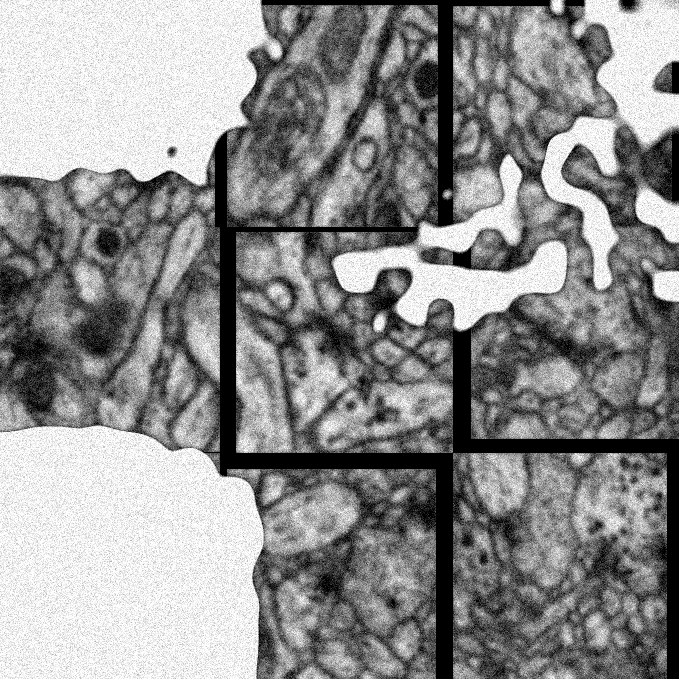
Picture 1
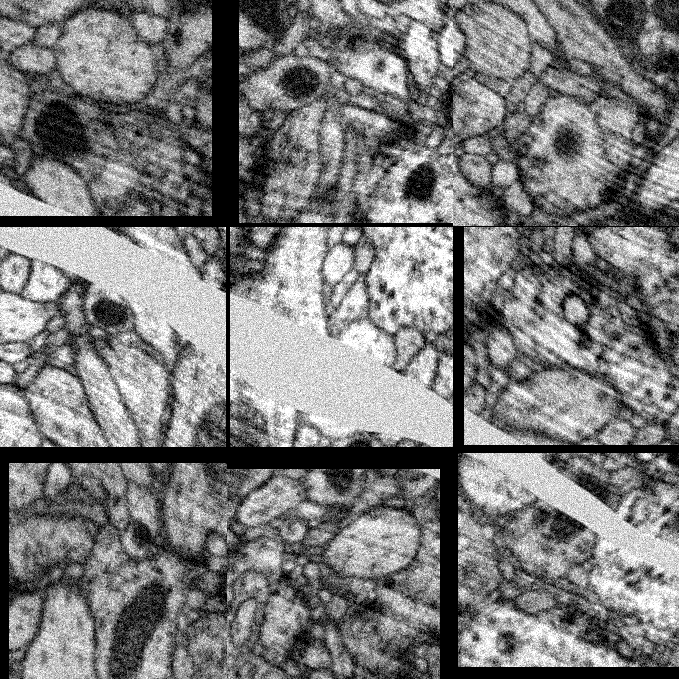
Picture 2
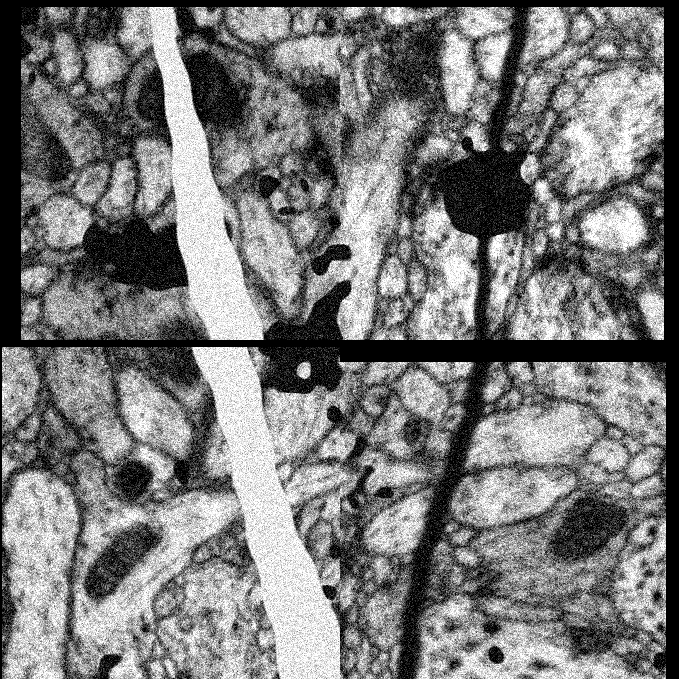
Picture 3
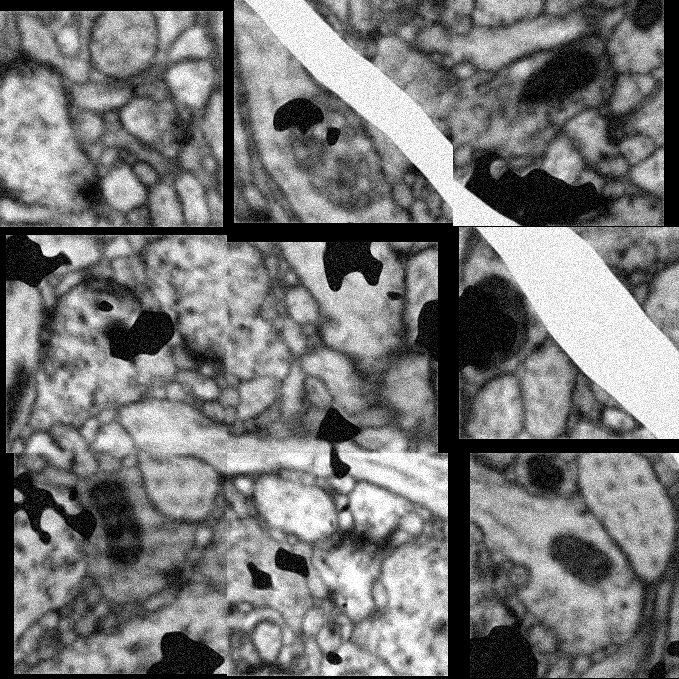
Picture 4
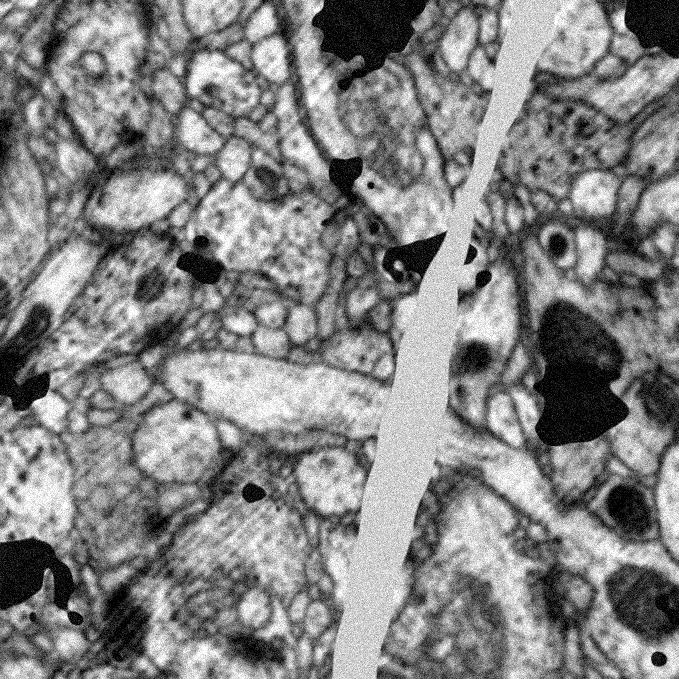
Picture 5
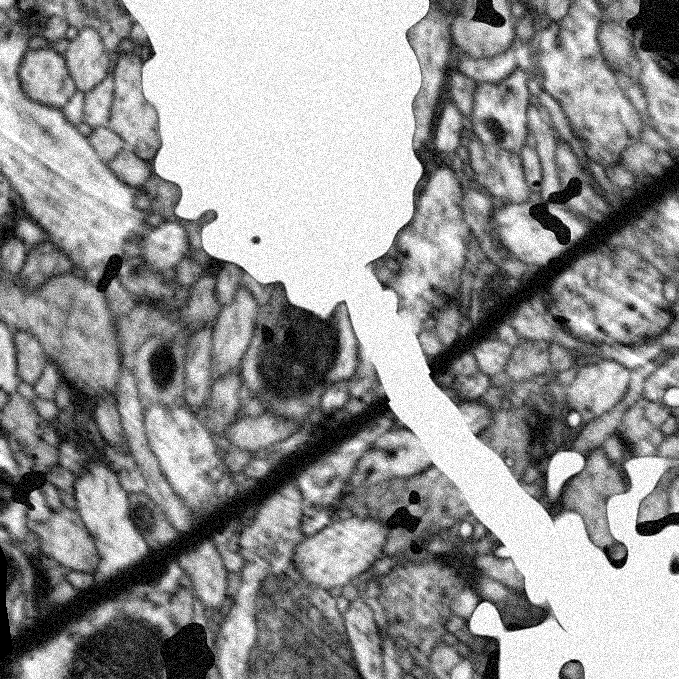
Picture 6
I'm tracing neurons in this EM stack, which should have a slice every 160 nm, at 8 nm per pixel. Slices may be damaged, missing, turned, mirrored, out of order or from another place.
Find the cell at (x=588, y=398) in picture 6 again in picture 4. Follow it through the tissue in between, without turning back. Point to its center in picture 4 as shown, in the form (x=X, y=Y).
(x=114, y=439)

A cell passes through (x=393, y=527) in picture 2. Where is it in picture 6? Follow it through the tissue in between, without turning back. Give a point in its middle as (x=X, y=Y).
(x=333, y=556)

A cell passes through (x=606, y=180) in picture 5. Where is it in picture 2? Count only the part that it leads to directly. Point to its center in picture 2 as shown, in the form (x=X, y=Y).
(x=48, y=283)

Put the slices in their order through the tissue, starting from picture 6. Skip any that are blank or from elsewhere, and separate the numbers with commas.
6, 1, 5, 4, 3, 2

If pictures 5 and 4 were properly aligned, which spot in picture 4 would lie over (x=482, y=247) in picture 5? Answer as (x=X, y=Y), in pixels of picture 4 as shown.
(x=389, y=271)

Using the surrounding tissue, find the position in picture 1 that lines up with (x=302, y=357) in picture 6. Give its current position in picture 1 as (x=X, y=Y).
(x=250, y=261)

